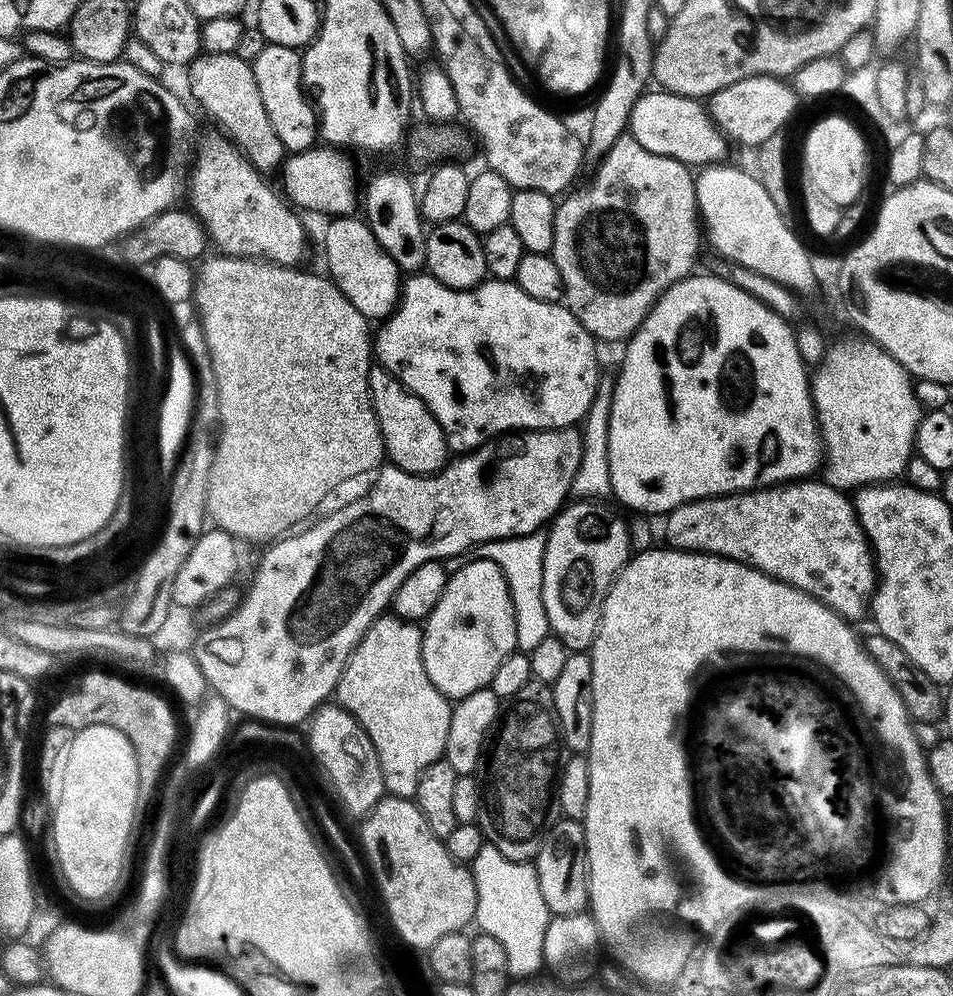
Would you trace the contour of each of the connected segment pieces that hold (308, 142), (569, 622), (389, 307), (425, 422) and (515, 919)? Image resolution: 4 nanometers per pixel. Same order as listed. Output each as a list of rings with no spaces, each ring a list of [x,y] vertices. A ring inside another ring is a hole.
[[[269,43],[262,54],[258,54],[258,58],[250,61],[258,90],[262,93],[262,102],[266,105],[266,114],[270,117],[278,138],[282,138],[282,146],[289,153],[304,152],[318,140],[318,117],[308,93],[304,90],[301,59],[301,53],[297,49]]]
[[[592,498],[572,503],[556,513],[546,532],[548,545],[544,551],[542,602],[546,606],[551,635],[558,637],[569,650],[588,650],[600,625],[602,607],[602,592],[595,588],[592,571],[619,572],[634,549],[629,521],[624,521],[614,509]]]
[[[349,214],[333,217],[327,224],[324,252],[332,282],[366,320],[380,322],[389,318],[402,295],[402,273],[397,264],[374,238],[367,221]]]
[[[379,366],[369,367],[368,394],[372,398],[380,436],[384,439],[384,451],[395,467],[415,476],[433,476],[448,463],[450,449],[442,426],[434,418],[431,409],[406,386],[402,386],[398,378]]]
[[[492,842],[485,843],[482,850],[478,850],[478,858],[474,858],[470,871],[476,883],[476,914],[475,923],[480,923],[479,931],[486,936],[498,938],[502,942],[502,950],[506,950],[508,975],[512,978],[532,978],[539,968],[545,967],[542,942],[546,938],[546,926],[550,913],[546,902],[542,902],[542,890],[538,890],[538,878],[535,867],[531,863],[523,864],[520,860],[511,860],[503,856]]]

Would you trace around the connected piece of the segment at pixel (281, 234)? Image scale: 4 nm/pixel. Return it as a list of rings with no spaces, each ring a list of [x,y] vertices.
[[[215,134],[208,141],[199,145],[190,168],[190,188],[192,184],[191,211],[204,224],[209,241],[216,244],[225,256],[243,256],[254,260],[267,260],[270,264],[296,266],[301,262],[304,251],[308,248],[308,236],[304,233],[304,224],[295,216],[289,201],[279,191],[267,184],[265,177],[256,171],[231,140]]]

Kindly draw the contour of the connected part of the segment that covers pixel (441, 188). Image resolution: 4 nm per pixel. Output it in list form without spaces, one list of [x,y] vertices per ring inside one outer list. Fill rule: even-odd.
[[[444,164],[432,174],[425,192],[421,193],[418,207],[427,222],[445,222],[426,232],[427,271],[451,288],[472,288],[488,276],[486,258],[482,254],[482,239],[459,218],[463,215],[471,177],[456,164]]]

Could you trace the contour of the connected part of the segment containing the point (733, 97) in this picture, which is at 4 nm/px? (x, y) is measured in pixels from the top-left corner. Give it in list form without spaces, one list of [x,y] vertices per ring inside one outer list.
[[[751,75],[730,86],[722,86],[713,96],[707,97],[706,107],[712,121],[733,145],[746,144],[757,148],[770,136],[779,133],[800,102],[799,94],[785,79],[772,75]]]

